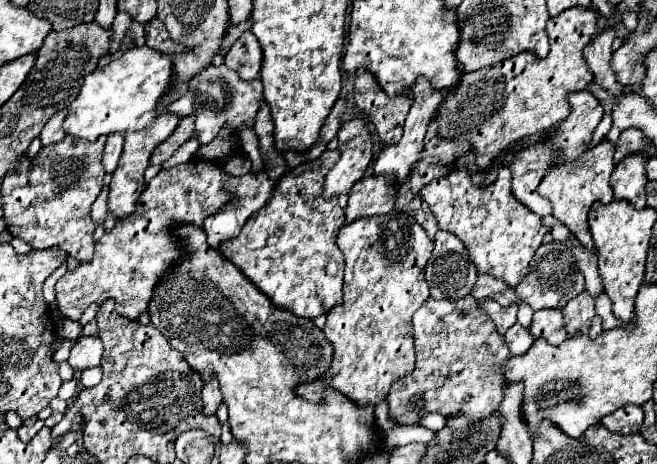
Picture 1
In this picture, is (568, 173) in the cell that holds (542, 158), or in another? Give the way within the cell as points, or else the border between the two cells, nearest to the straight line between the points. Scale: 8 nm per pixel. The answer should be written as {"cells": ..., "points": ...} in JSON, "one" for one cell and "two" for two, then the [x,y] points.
{"cells":"two","points":[[551,213],[553,207],[550,200],[543,198],[538,193],[538,187],[542,179],[556,165],[575,161],[581,156]]}

